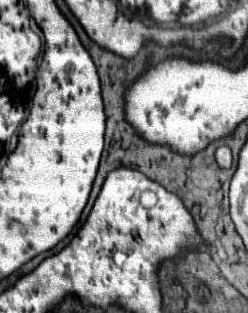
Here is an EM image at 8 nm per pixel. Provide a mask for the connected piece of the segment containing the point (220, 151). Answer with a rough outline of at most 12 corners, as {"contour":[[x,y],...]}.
{"contour":[[219,146],[215,160],[221,168],[231,166],[231,148]]}

